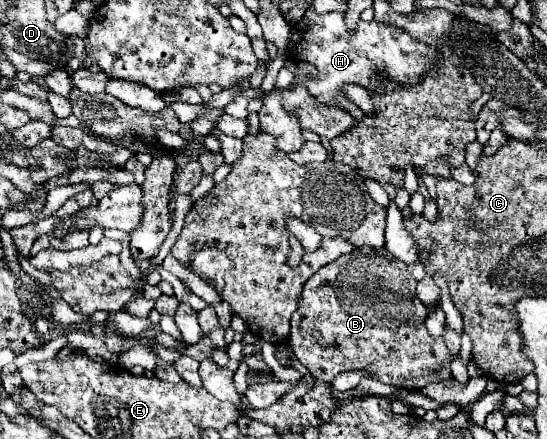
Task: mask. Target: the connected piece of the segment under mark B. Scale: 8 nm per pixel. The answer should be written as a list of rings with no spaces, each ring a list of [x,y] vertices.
[[[362,246],[322,266],[308,278],[300,296],[300,306],[292,314],[288,344],[310,374],[324,382],[332,382],[334,376],[344,370],[360,368],[372,372],[372,376],[384,384],[420,390],[426,384],[448,380],[452,362],[452,354],[444,340],[428,334],[424,326],[426,316],[428,310],[418,300],[416,280],[410,276],[406,264],[394,258],[386,248]]]

